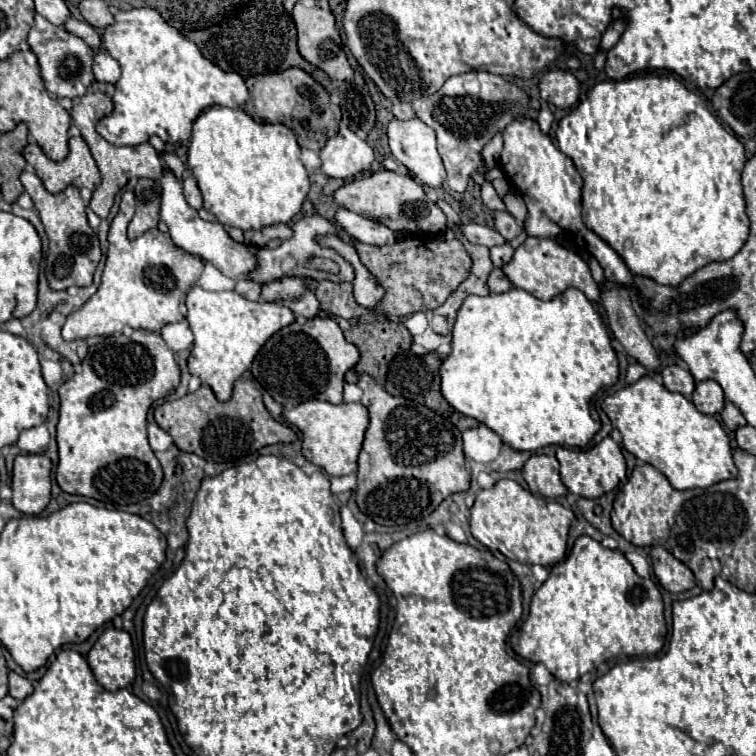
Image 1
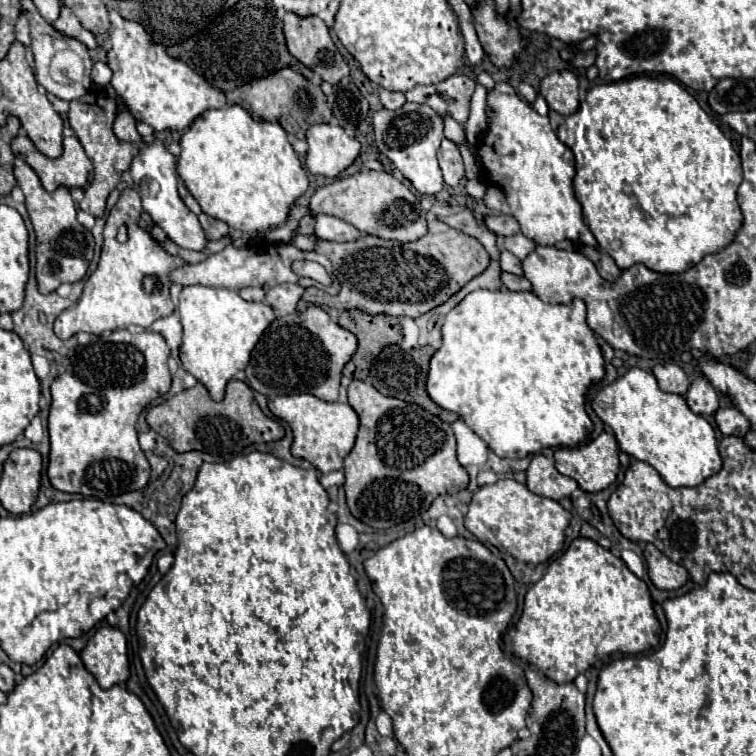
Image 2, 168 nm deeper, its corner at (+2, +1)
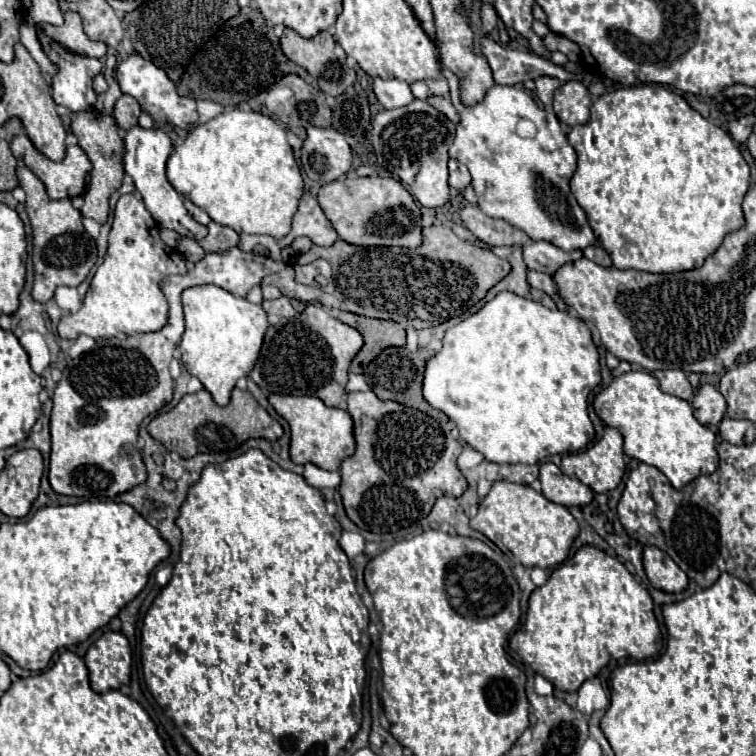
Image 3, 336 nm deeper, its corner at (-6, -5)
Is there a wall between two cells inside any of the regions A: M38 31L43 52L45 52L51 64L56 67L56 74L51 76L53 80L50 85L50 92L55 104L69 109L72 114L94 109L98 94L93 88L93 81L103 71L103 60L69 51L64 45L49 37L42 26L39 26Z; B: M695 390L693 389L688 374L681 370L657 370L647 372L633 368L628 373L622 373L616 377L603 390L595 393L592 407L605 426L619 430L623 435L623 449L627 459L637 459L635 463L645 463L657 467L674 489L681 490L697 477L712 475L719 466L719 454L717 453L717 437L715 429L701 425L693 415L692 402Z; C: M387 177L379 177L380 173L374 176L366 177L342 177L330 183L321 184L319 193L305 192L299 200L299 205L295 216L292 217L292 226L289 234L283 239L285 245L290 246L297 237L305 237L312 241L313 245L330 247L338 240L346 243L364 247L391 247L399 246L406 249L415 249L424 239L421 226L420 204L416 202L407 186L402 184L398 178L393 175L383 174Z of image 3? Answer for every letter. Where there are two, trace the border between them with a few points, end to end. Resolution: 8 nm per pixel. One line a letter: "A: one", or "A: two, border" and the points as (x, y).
A: one
B: two, border (653, 373), (657, 383), (664, 392), (684, 398), (689, 402)
C: two, border (315, 193), (318, 205), (340, 239)

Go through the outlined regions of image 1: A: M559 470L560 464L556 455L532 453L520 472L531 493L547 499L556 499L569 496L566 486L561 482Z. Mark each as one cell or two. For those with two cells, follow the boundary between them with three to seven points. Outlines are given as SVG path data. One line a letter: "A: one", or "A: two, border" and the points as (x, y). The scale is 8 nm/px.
A: one

